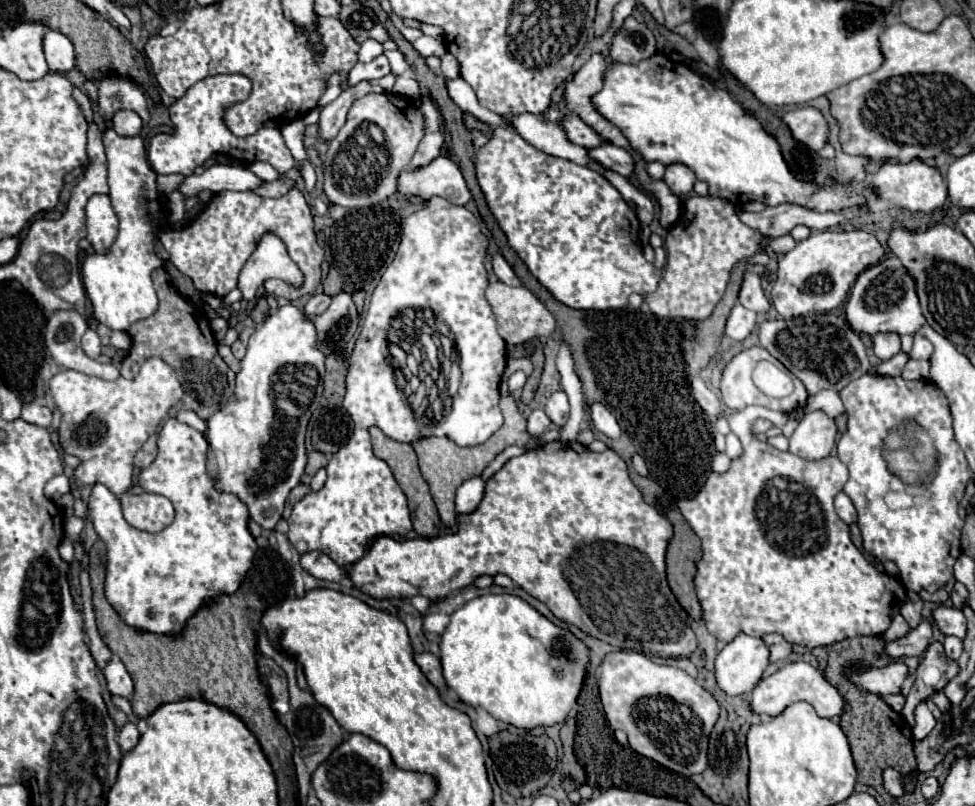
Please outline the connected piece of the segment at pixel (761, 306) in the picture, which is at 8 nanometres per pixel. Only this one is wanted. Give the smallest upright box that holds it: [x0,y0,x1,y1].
[738,271,770,313]

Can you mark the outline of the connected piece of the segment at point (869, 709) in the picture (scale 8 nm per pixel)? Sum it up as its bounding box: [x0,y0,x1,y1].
[824,637,916,787]

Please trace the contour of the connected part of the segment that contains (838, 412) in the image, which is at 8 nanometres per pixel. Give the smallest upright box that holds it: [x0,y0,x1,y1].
[804,389,846,433]

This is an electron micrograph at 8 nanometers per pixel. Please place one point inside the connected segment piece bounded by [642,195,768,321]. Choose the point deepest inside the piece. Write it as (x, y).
(709, 240)

